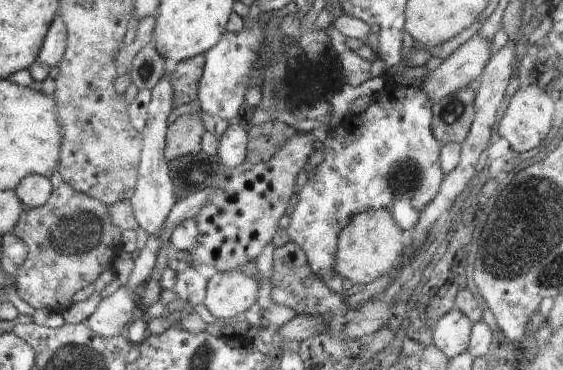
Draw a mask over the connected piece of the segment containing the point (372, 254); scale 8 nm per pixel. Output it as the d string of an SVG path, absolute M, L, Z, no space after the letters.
M367 210L355 215L351 223L348 223L339 232L335 244L337 255L335 256L333 273L341 275L346 286L367 285L373 282L375 278L398 266L404 251L406 236L406 232L401 230L399 225L393 221L391 213L387 210Z

